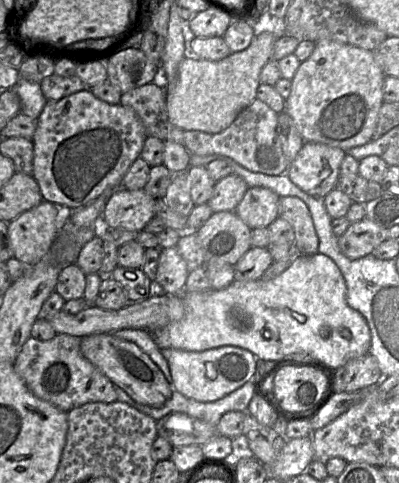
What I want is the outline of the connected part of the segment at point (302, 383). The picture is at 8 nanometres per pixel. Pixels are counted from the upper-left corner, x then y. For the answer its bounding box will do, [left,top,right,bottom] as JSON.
[273,366,325,413]

